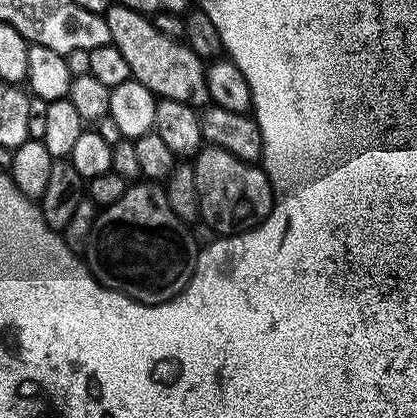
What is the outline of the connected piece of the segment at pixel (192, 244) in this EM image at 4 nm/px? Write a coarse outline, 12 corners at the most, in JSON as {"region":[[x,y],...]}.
{"region":[[126,185],[83,258],[154,306],[191,280],[199,242],[164,185]]}

